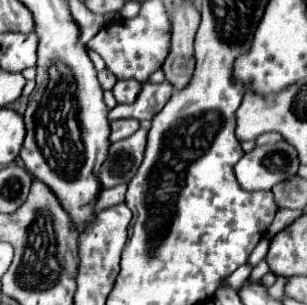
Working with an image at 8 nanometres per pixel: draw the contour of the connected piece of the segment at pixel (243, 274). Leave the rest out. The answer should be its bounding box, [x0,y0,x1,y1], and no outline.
[226,264,252,288]

